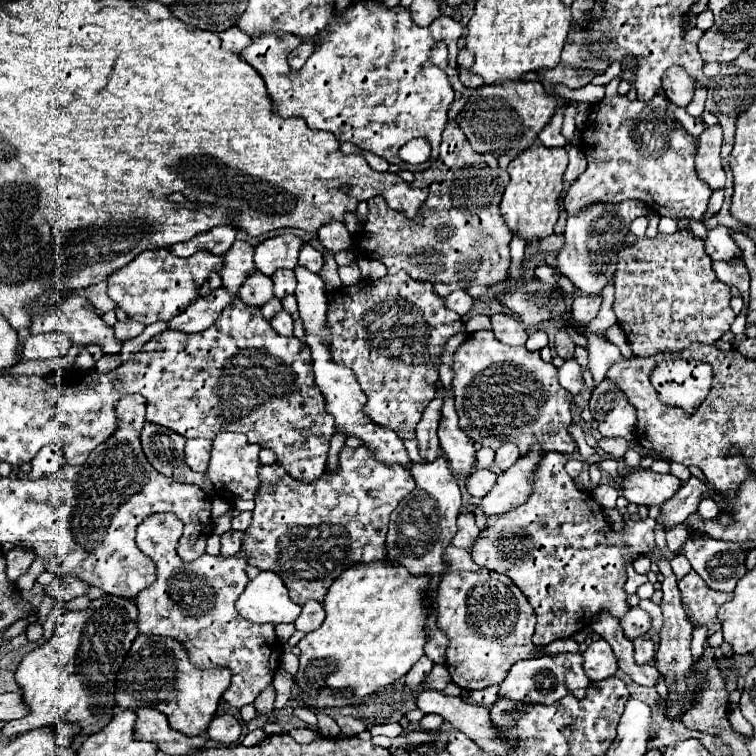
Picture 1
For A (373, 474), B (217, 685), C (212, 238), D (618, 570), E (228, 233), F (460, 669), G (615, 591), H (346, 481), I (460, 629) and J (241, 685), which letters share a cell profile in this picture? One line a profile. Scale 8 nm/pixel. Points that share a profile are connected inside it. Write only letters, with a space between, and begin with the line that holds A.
A H
B
C E
D G
F I
J

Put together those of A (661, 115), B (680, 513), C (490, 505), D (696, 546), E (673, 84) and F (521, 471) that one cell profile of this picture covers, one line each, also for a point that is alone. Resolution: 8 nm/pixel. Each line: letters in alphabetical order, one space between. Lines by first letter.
A
B
C F
D
E

